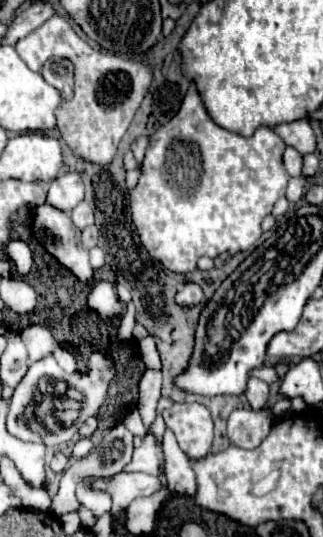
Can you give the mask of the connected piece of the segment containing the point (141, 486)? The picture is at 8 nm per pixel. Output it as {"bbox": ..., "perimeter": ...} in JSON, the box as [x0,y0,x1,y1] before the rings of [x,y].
{"bbox":[96,474,166,514],"perimeter":[[[118,474],[110,484],[96,484],[98,488],[104,488],[112,494],[112,514],[116,514],[118,510],[126,508],[134,498],[138,496],[150,496],[162,488],[166,488],[166,484],[160,480],[160,476],[148,476],[148,474]]]}

